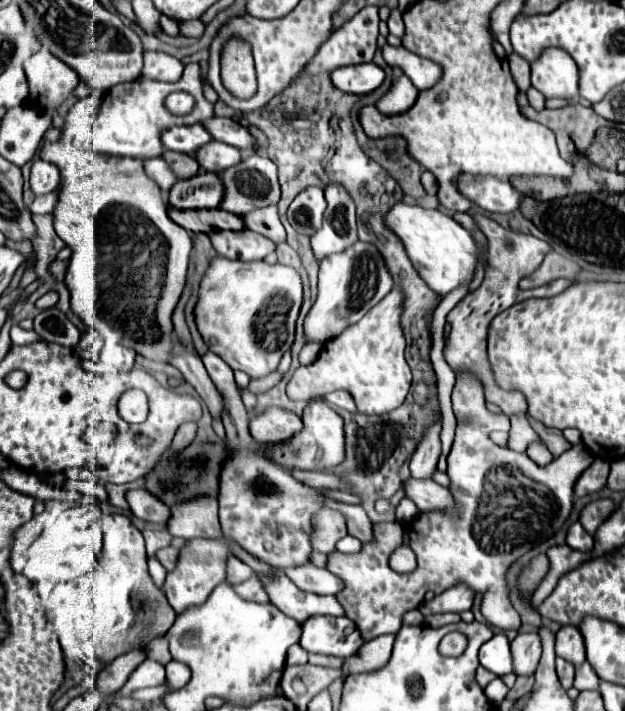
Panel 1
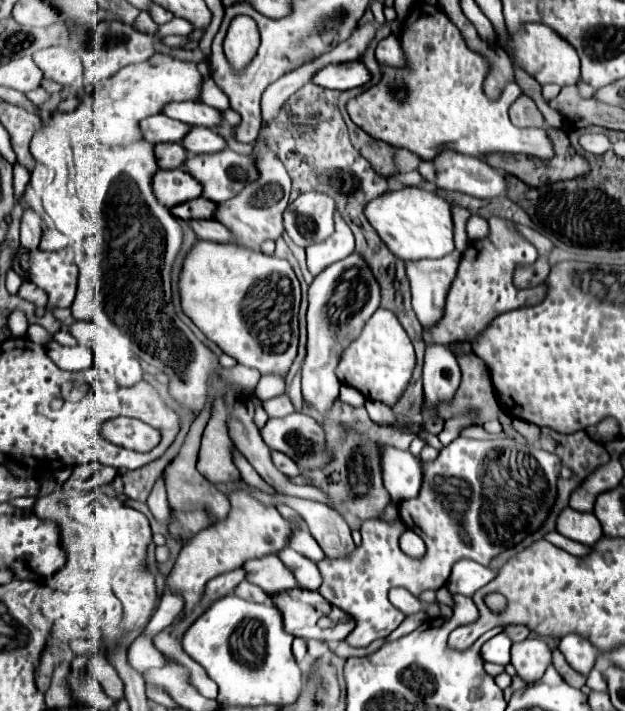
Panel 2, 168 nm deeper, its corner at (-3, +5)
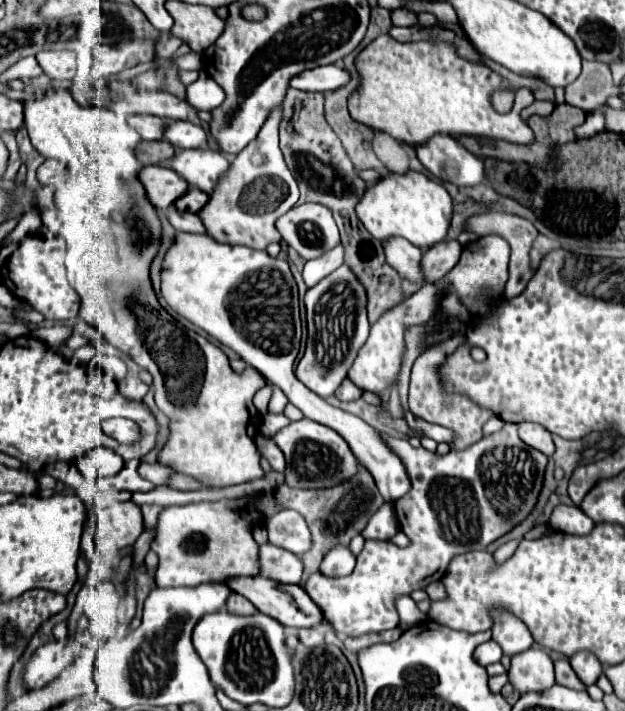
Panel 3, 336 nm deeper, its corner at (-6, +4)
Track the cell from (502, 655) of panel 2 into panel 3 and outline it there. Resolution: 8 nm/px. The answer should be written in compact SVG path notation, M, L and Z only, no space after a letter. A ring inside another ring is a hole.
M494 640L484 642L484 644L480 644L480 646L474 650L474 658L476 658L476 662L478 662L480 666L488 666L488 664L492 664L492 662L500 662L500 658L502 658L502 648L500 648Z

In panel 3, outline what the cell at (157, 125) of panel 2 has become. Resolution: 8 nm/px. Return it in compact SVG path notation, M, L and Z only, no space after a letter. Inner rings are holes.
M142 114L132 116L130 122L134 122L132 126L136 128L136 132L138 132L144 140L160 140L160 138L162 138L162 132L164 132L164 126L166 126L166 122L164 122L162 118L142 116Z

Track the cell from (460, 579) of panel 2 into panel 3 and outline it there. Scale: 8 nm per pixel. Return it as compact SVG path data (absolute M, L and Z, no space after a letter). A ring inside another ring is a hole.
M510 540L510 542L502 544L502 546L500 546L500 548L494 552L494 558L496 558L498 562L504 562L506 558L510 558L510 556L514 554L514 550L516 550L518 542L520 542L520 540Z

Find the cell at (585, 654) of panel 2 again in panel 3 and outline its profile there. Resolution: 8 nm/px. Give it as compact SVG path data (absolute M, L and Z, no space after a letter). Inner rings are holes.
M580 652L580 654L574 654L570 658L570 664L574 668L574 672L578 674L578 678L586 684L586 686L592 686L596 684L598 676L602 674L602 664L598 662L598 658L590 652Z

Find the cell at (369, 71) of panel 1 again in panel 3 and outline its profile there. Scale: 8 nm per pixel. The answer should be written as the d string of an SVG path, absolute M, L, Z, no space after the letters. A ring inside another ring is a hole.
M336 64L318 66L314 70L304 70L292 78L290 86L304 92L330 92L344 86L350 80L348 72Z

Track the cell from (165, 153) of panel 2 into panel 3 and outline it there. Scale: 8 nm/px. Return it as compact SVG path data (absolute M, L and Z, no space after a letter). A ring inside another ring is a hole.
M166 140L160 142L140 142L140 146L136 146L136 158L142 166L148 164L160 164L160 162L168 162L174 156L174 146Z

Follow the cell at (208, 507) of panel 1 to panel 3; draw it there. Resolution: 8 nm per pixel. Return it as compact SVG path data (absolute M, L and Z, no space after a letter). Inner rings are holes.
M140 462L138 472L140 472L142 478L146 478L146 480L150 480L152 484L158 484L158 486L164 486L166 480L168 480L170 474L172 474L172 470L170 470L168 466L162 466L162 464L158 464L158 462L156 462L156 464Z

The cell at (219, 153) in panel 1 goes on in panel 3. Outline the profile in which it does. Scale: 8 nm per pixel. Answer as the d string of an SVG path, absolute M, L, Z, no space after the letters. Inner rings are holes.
M168 122L168 130L164 130L164 140L172 142L176 148L200 148L206 144L206 132L202 126L192 122Z

